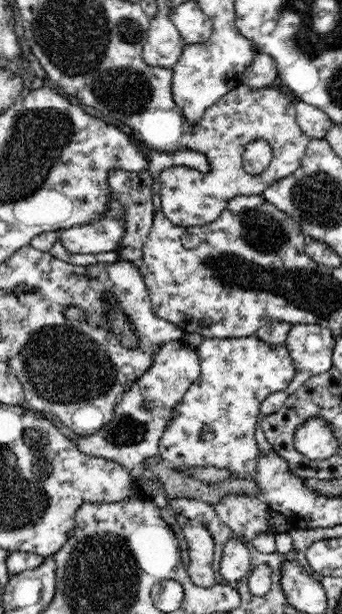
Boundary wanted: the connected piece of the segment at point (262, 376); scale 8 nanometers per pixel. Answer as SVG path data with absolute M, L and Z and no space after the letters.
M255 334L223 341L204 338L196 351L200 362L199 378L187 389L182 401L173 410L173 418L169 420L158 444L158 453L163 458L163 463L172 468L214 466L228 470L235 479L254 478L260 455L255 439L255 426L261 420L261 402L270 394L285 390L290 385L297 374L291 355L284 344L269 346Z

